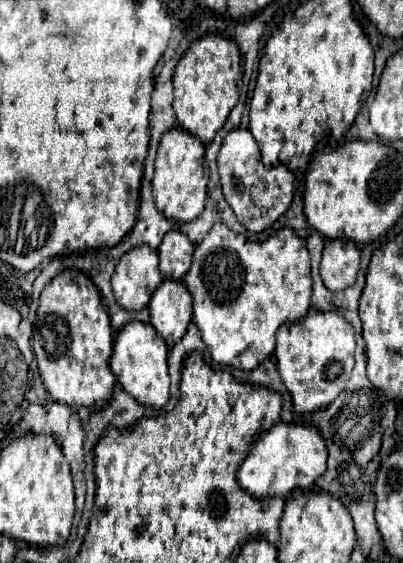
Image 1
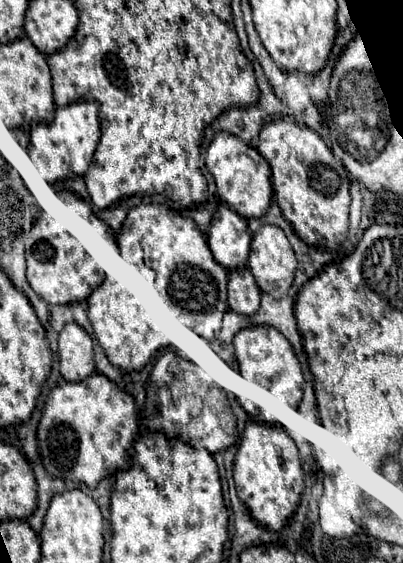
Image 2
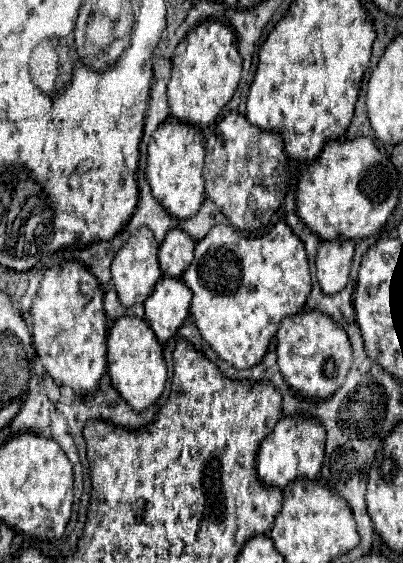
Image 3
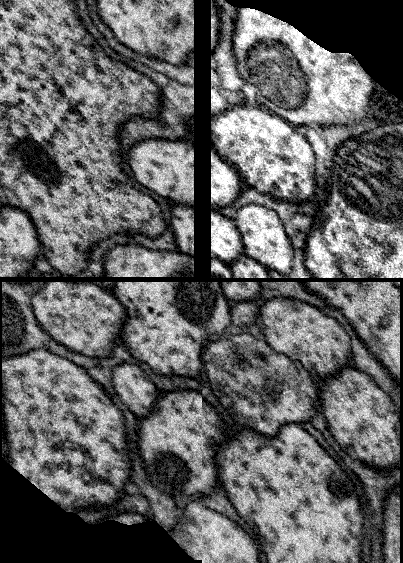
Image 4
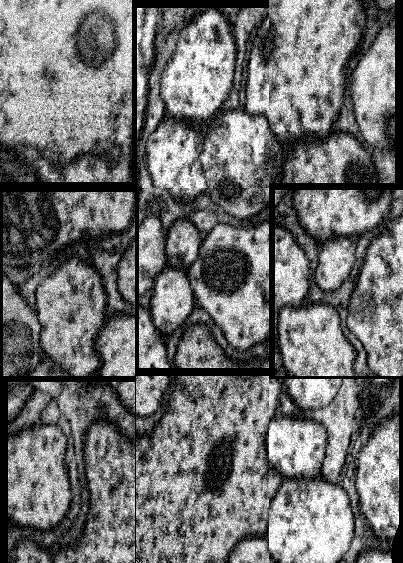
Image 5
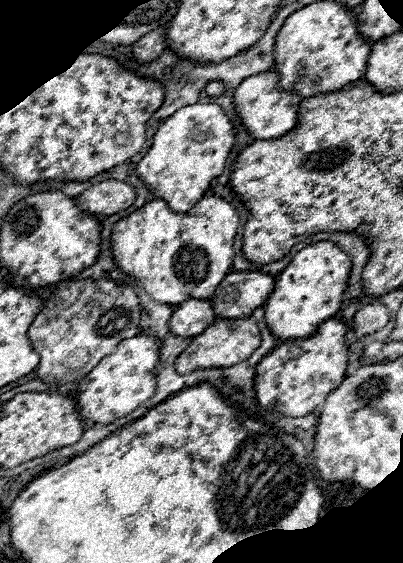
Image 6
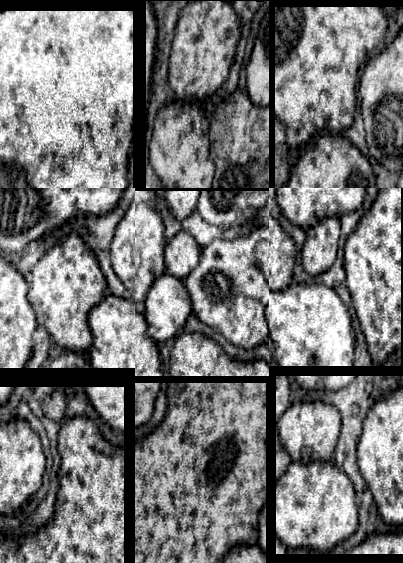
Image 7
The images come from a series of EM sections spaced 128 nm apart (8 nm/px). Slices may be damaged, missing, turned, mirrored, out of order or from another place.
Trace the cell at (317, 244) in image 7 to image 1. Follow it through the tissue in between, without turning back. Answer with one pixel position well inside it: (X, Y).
(341, 259)

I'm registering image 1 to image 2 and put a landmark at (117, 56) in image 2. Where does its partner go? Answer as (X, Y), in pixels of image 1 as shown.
(210, 517)

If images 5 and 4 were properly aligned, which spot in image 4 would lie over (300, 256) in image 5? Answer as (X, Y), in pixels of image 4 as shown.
(165, 366)

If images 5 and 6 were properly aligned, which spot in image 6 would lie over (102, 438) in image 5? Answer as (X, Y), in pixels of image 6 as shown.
(386, 272)

